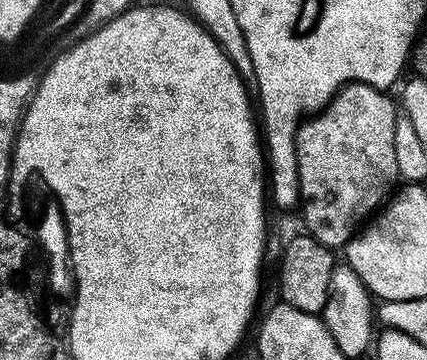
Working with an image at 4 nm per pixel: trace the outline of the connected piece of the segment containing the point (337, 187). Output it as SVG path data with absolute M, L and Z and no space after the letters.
M350 83L348 87L342 87L324 111L313 115L300 127L297 135L300 206L305 209L305 227L309 230L306 232L327 248L344 249L369 219L368 215L373 210L376 212L394 194L393 186L401 179L395 147L399 113L393 109L389 97L374 87Z

